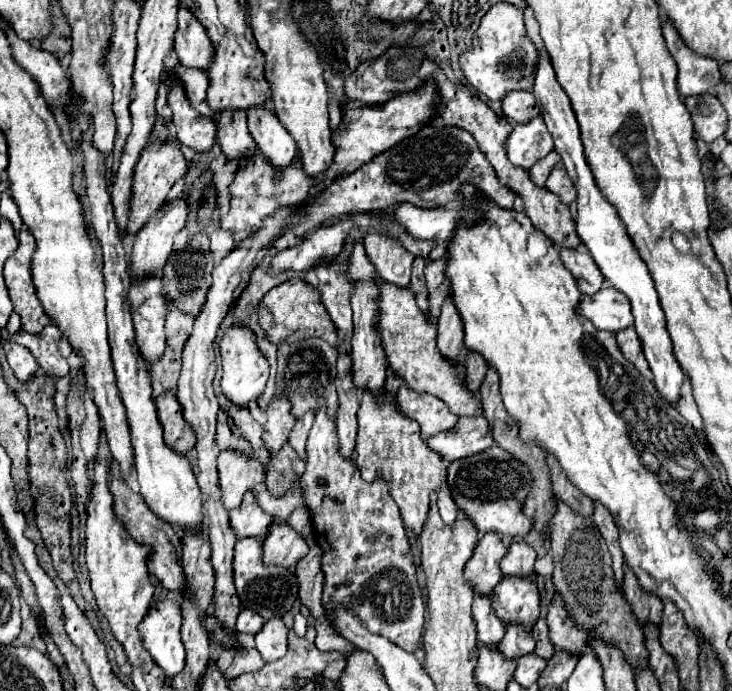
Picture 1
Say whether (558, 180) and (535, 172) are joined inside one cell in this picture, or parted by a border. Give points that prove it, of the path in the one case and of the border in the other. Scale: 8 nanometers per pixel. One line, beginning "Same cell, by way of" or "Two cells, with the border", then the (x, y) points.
Two cells, with the border (545, 187), (546, 180), (548, 179), (550, 172), (556, 167), (556, 164), (559, 164), (561, 161)

